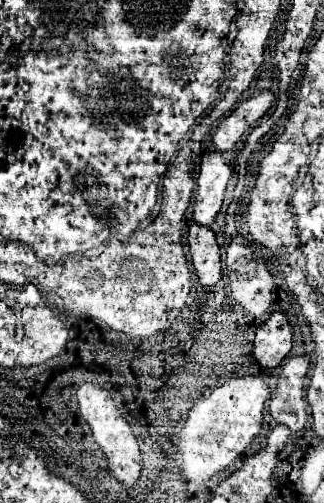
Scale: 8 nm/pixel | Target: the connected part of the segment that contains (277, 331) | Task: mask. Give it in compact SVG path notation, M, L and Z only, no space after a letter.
M272 313L256 331L254 359L262 369L274 369L292 349L292 331L284 313Z

